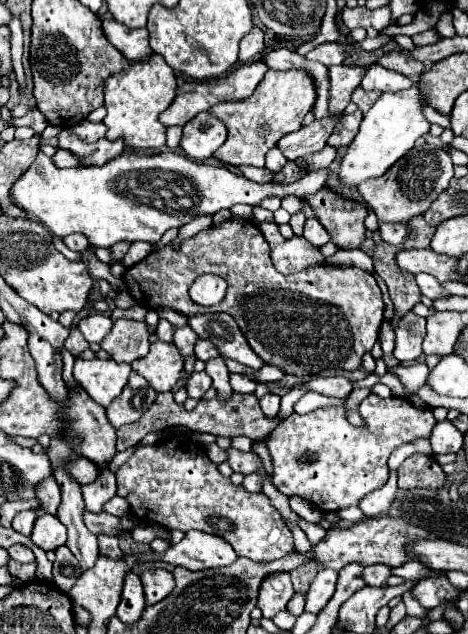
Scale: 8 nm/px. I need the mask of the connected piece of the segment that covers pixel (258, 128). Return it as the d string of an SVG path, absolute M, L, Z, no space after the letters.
M291 69L291 71L267 71L265 79L259 83L259 87L253 91L251 97L239 101L239 103L217 103L215 107L211 107L211 113L221 119L227 125L229 137L227 141L215 151L215 157L221 159L227 165L253 165L253 167L263 167L265 165L265 155L269 149L275 147L275 143L291 133L303 127L303 117L309 113L309 109L315 105L315 81L311 79L311 75L307 71L301 69Z

